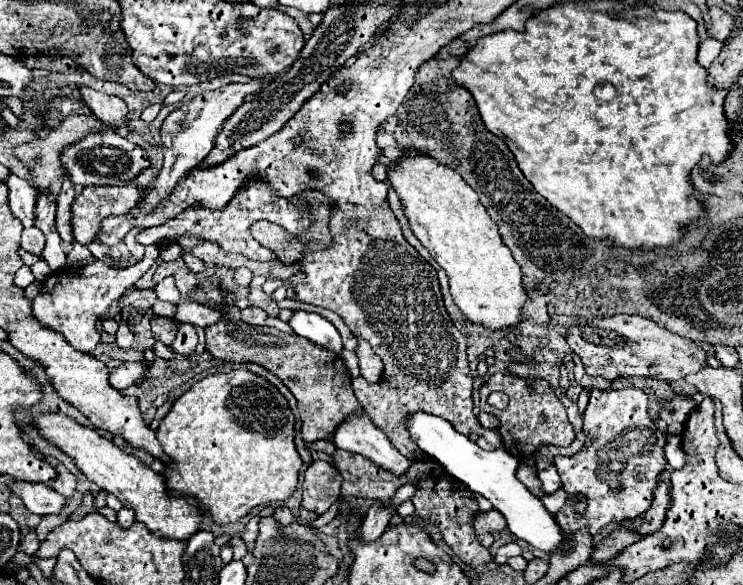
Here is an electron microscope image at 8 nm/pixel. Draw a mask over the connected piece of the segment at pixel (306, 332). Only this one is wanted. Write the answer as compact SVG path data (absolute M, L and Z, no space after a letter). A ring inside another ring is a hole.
M294 310L288 320L288 326L292 328L292 332L296 336L308 338L310 342L314 342L326 350L332 350L336 354L342 352L342 340L340 340L338 330L316 312Z

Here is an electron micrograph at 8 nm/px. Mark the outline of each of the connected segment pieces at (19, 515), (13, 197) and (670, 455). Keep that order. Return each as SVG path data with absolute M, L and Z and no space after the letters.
M10 496L8 498L8 502L10 502L10 516L20 524L20 526L28 526L28 528L36 528L38 524L40 524L40 520L42 520L42 516L36 516L36 514L30 514L26 508L24 508L24 504L22 504L22 500L18 498L18 496Z
M10 174L10 178L6 180L6 186L10 190L8 194L10 212L24 224L24 228L30 228L34 224L34 208L36 208L38 190L14 174Z
M666 434L666 462L670 464L670 468L682 468L684 466L684 450L680 444L682 436L680 434Z

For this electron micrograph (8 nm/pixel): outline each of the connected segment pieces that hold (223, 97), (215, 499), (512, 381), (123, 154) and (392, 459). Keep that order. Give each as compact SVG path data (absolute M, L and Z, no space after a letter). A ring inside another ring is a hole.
M274 76L252 78L246 84L228 84L228 86L222 86L218 90L214 90L214 92L204 92L204 94L196 96L194 100L182 104L180 108L172 110L166 116L166 120L162 122L162 128L160 128L160 136L162 136L162 144L164 144L164 166L162 166L158 178L152 182L148 194L142 200L142 204L138 204L138 208L134 208L132 212L150 214L158 206L158 202L174 190L178 180L184 178L200 160L204 160L204 156L208 156L208 152L214 146L214 138L220 132L222 124L242 106L244 98L260 92L262 86L270 80L274 80Z
M244 368L212 374L196 382L172 404L156 436L170 458L164 470L168 492L180 498L196 498L200 506L208 508L216 524L230 524L256 506L288 500L296 490L302 460L294 448L294 414L286 398L270 382Z
M498 372L498 374L490 376L488 382L480 390L480 410L492 412L500 418L502 426L498 428L498 432L504 440L504 448L518 458L532 456L540 444L568 447L576 436L572 430L572 424L566 418L566 408L562 406L560 398L554 394L554 390L550 388L550 384L544 378L526 380L526 378L520 378L514 374ZM494 390L502 390L504 394L508 394L510 404L504 410L496 410L496 408L488 406L488 402L486 402L488 394Z
M102 132L102 134L90 134L80 144L72 144L62 152L62 164L64 172L70 176L74 184L90 186L90 184L126 184L132 178L136 178L140 172L144 172L150 166L148 154L132 144L130 140L122 138L116 132Z
M366 412L352 414L348 420L344 420L344 424L340 424L340 428L334 432L334 444L336 448L366 456L396 476L402 476L410 466L410 460L392 446L388 436L374 426Z

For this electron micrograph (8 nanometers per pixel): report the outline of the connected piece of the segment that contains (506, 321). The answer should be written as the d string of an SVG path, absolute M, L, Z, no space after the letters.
M406 148L406 154L388 166L388 180L396 190L412 234L446 270L454 304L466 318L490 330L518 324L528 294L522 286L522 270L498 234L478 194L464 178L436 162L432 156Z

